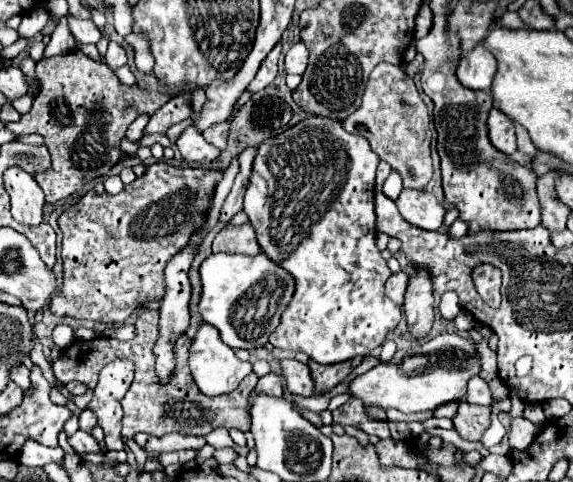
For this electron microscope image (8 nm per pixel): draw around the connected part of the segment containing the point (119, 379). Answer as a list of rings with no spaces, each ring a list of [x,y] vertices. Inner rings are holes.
[[[113,361],[99,373],[99,385],[93,391],[89,409],[97,415],[99,425],[105,431],[107,449],[124,450],[121,437],[121,399],[133,381],[131,361]]]

